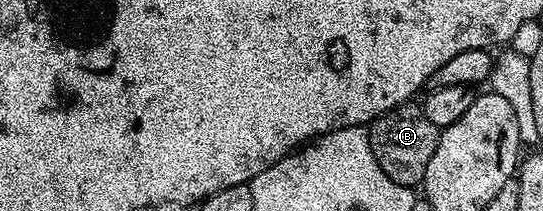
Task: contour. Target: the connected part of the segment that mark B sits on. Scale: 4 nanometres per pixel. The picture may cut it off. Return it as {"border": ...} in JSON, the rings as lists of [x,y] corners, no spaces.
{"border":[[[421,104],[398,105],[371,121],[368,128],[372,155],[376,155],[376,163],[380,163],[384,175],[401,185],[421,186],[440,132],[435,125],[428,123],[428,115],[424,115]]]}

